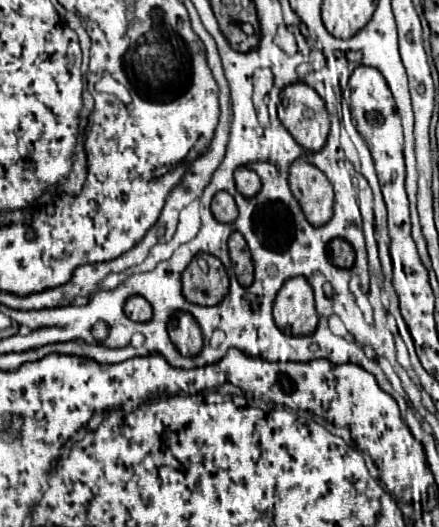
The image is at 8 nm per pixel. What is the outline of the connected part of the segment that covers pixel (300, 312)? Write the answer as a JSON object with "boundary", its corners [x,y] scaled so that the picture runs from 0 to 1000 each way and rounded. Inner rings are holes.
{"boundary":[[[670,526],[642,541],[624,571],[629,620],[651,636],[711,636],[724,620],[715,552],[692,526]]]}

